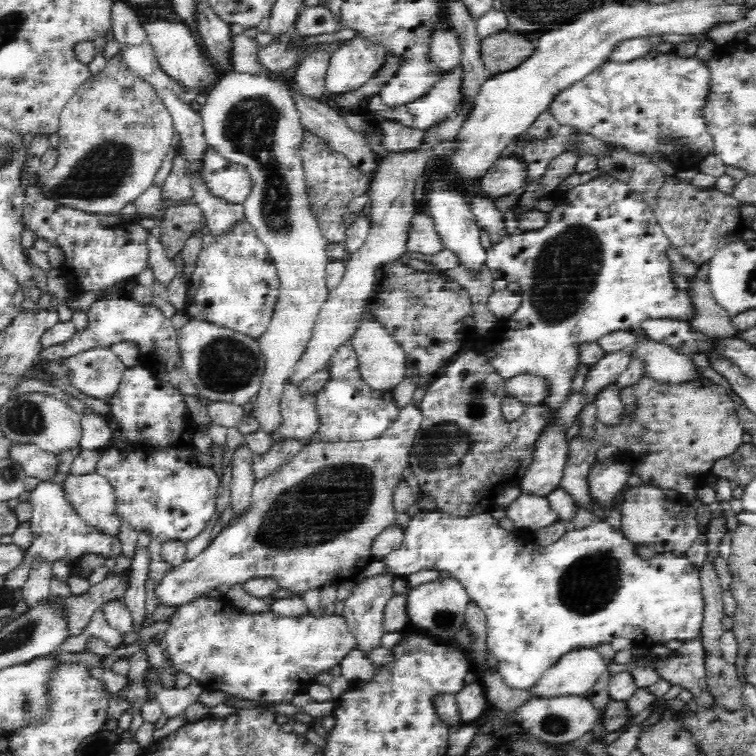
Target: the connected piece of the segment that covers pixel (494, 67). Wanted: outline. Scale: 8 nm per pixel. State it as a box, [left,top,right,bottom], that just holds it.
[481,32,535,76]

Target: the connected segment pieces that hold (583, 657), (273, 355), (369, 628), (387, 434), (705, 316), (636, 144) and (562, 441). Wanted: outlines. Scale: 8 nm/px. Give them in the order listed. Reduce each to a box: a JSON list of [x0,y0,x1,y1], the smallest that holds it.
[[530,648,607,698],[199,29,344,434],[341,573,396,652],[154,401,423,607],[686,262,736,338],[547,49,714,170],[519,425,569,498]]

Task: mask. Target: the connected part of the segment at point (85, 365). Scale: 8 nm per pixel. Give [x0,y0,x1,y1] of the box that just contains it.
[63,347,126,402]

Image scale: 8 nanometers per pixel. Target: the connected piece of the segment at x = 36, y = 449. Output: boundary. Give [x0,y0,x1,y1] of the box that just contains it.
[9,443,58,481]

